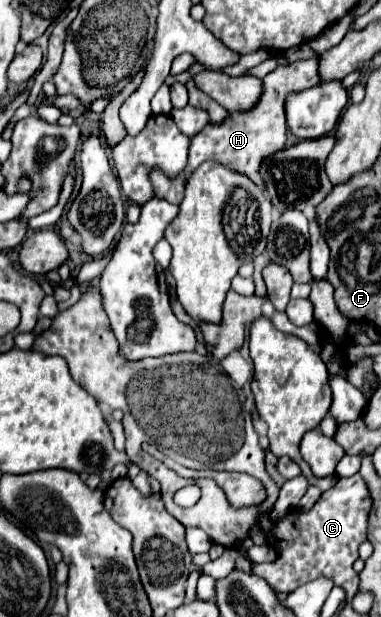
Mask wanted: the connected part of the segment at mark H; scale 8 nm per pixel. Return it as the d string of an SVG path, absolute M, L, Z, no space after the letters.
M318 59L294 61L288 67L278 67L272 73L268 73L262 79L262 83L264 83L264 91L260 95L260 103L256 103L252 111L228 113L224 121L208 123L198 135L192 137L188 167L180 175L176 175L176 179L168 179L168 175L160 175L160 171L152 171L152 187L156 187L156 197L164 197L170 203L180 203L188 175L208 159L214 159L218 163L224 163L224 167L232 171L240 171L242 175L248 175L248 179L252 179L252 183L256 183L264 191L264 179L260 179L260 163L264 163L268 155L286 149L284 99L292 91L302 91L318 85Z

